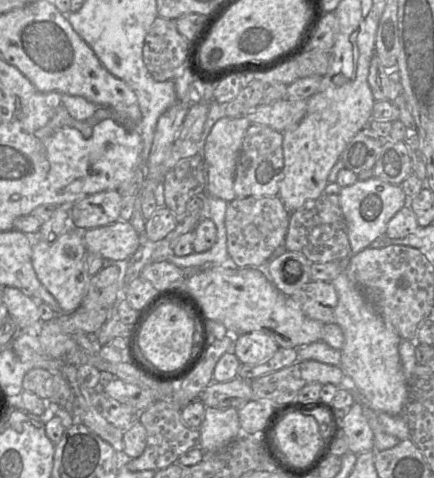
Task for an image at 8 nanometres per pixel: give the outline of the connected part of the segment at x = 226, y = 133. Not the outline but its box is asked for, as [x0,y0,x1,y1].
[202,117,250,203]

